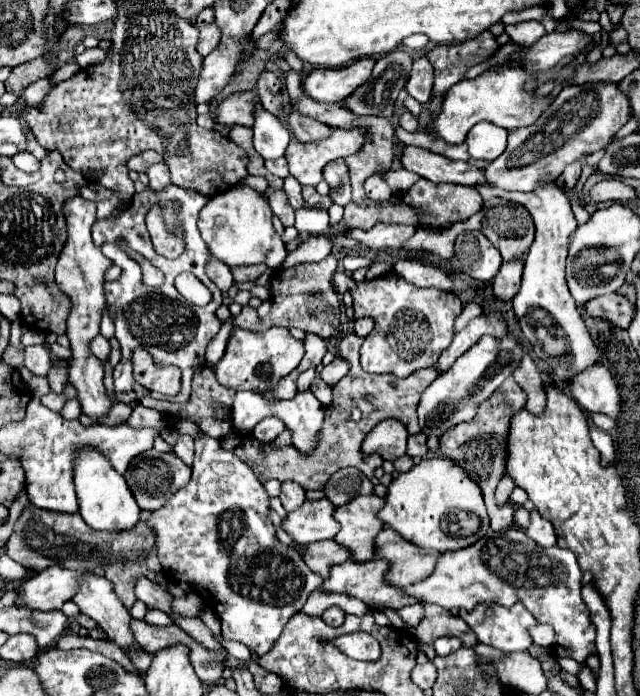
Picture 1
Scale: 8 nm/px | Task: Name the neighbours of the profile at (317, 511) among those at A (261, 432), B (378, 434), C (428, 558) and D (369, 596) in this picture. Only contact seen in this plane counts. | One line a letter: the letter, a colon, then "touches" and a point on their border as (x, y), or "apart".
A: apart
B: apart
C: apart
D: apart

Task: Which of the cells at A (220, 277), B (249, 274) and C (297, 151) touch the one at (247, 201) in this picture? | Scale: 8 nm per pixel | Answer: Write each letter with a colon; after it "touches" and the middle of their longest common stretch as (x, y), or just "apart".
A: touches (221, 260)
B: touches (250, 265)
C: apart

